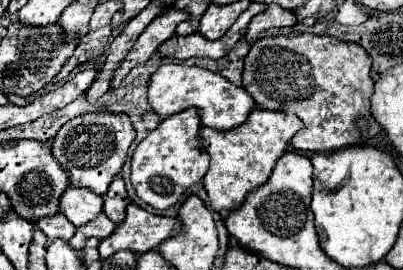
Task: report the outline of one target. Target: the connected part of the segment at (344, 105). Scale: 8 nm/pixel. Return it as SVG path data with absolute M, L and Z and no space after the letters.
M293 34L257 40L245 56L243 88L253 96L255 104L263 110L277 110L283 114L297 114L305 128L291 140L295 150L301 152L331 152L345 146L365 144L381 132L381 126L369 112L369 98L373 94L371 56L359 44L347 44L331 36Z

